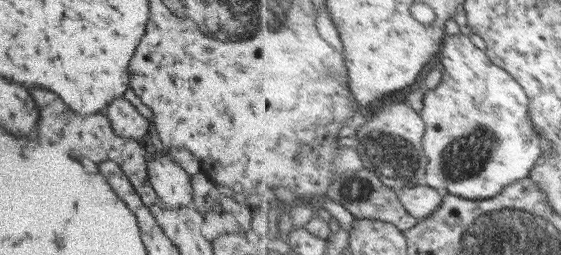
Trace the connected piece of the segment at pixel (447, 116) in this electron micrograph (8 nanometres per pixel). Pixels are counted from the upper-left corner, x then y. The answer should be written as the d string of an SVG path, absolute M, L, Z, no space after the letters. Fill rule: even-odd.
M460 33L447 37L441 62L445 65L443 83L425 92L424 108L420 113L427 124L421 150L429 159L426 183L444 193L470 200L484 200L502 194L511 183L529 177L543 155L543 141L530 113L531 98L514 75L497 65L487 51L479 49L469 35Z

